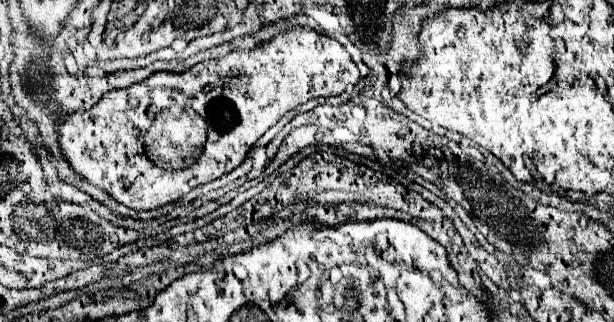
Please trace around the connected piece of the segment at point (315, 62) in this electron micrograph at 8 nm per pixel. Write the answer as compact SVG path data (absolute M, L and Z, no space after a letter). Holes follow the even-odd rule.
M290 29L284 35L278 35L274 41L254 49L254 51L234 51L220 59L210 59L194 65L184 73L168 73L158 71L144 79L142 83L130 85L126 89L114 89L103 97L86 113L68 113L58 121L58 145L68 161L70 169L82 175L88 183L104 189L112 195L118 203L134 209L134 211L150 211L160 209L168 203L178 201L182 195L210 183L232 169L236 169L250 147L272 127L280 121L280 117L298 105L308 103L314 97L332 97L340 95L344 87L358 83L358 71L354 61L350 59L348 51L334 39L320 35L312 29ZM171 107L186 107L200 113L208 123L208 141L200 159L180 171L164 171L156 167L144 153L144 133L154 121L154 109L170 109Z

